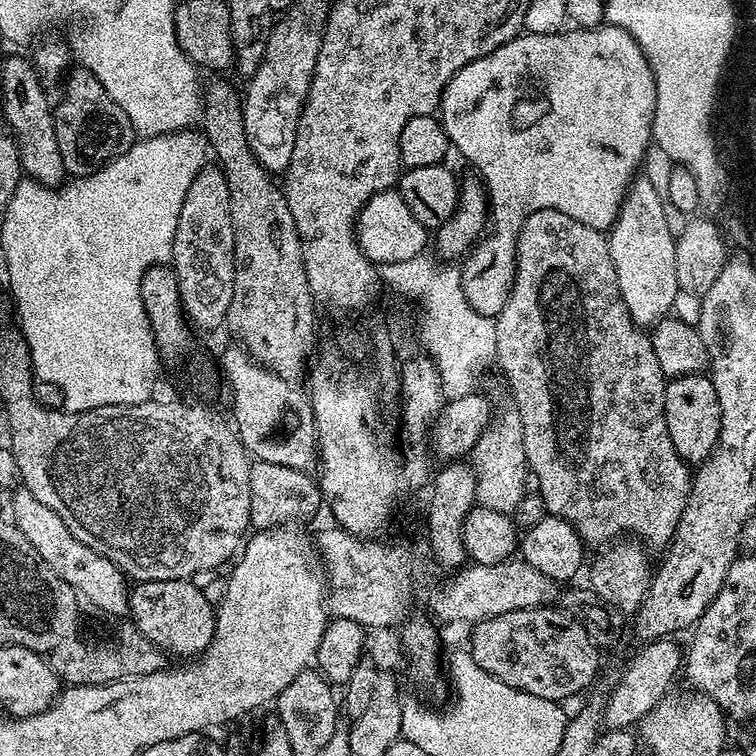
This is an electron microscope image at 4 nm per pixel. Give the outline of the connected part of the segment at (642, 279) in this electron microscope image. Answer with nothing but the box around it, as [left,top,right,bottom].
[607,178,681,330]

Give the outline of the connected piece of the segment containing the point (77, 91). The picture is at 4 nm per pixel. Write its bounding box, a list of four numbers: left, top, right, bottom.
[54,67,138,177]

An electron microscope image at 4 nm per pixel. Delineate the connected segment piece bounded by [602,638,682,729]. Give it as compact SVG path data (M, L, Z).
M672 638L653 640L645 643L644 648L628 664L628 669L620 676L620 681L612 688L612 693L608 696L608 701L602 704L602 720L608 728L631 729L639 725L662 698L669 695L673 687L672 679L682 672L682 648L676 645L677 641Z

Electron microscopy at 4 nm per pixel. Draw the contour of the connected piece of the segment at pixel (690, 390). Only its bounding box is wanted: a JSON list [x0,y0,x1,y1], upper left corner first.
[664,375,722,466]

